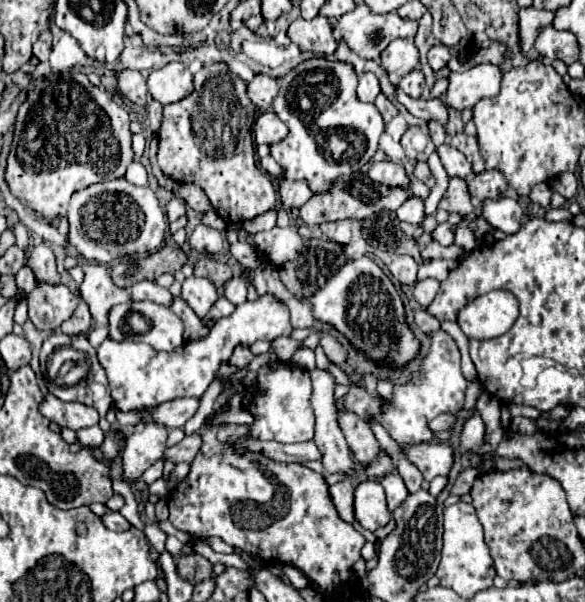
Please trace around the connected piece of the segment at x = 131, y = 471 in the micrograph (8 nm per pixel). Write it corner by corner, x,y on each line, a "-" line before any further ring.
137,424
133,434
127,436
123,450
123,480
135,482
143,472
163,458
167,430
161,424

